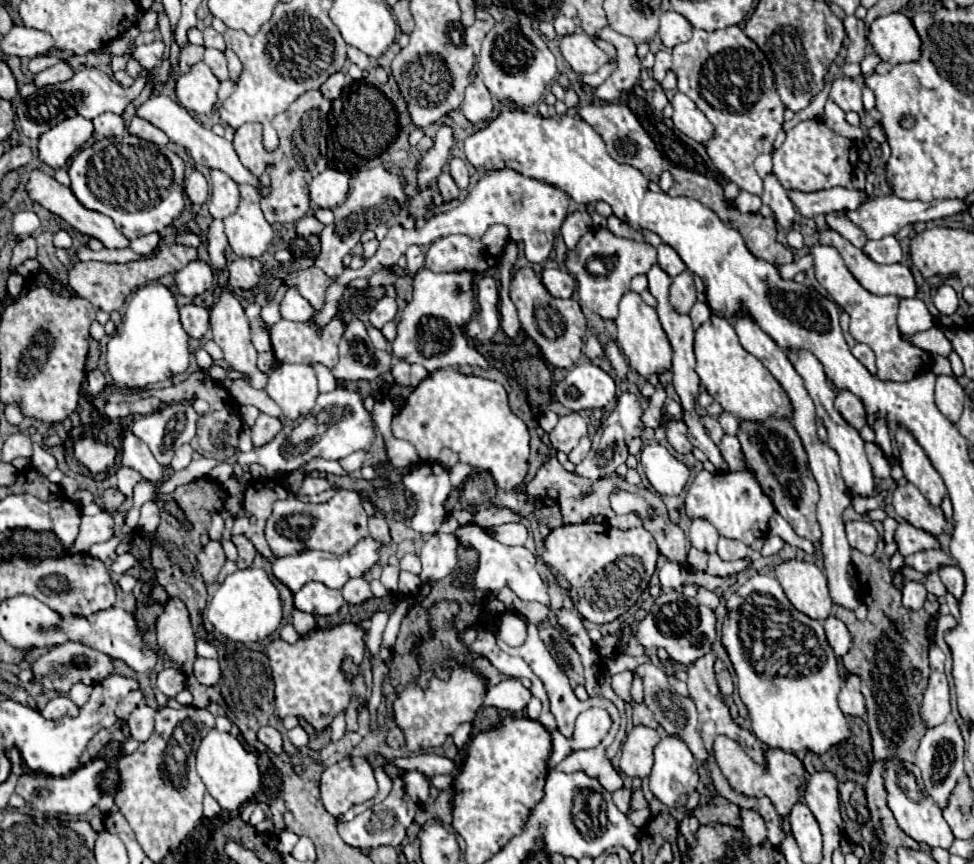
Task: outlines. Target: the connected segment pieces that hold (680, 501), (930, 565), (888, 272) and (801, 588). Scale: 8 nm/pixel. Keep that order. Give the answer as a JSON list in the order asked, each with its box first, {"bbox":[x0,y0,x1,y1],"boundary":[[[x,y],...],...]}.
[{"bbox":[663,495,685,523],"boundary":[[[677,495],[677,497],[663,497],[667,509],[669,509],[669,519],[673,523],[679,523],[681,521],[681,511],[685,507],[685,497],[683,495]]]},{"bbox":[905,549,957,573],"boundary":[[[931,549],[931,551],[921,551],[921,553],[913,553],[913,555],[905,557],[905,565],[913,567],[921,573],[933,573],[945,565],[957,565],[957,563],[953,561],[951,555],[943,553],[941,549]]]},{"bbox":[819,229,917,299],"boundary":[[[831,229],[819,235],[819,243],[833,245],[841,253],[847,269],[869,293],[897,295],[901,299],[917,295],[917,283],[907,265],[901,265],[901,263],[879,265],[871,261],[861,249],[853,247],[847,239],[843,239],[837,231],[831,231]]]},{"bbox":[775,559,833,621],"boundary":[[[799,559],[783,561],[777,565],[775,573],[795,609],[801,609],[801,613],[817,621],[825,621],[831,615],[833,601],[829,597],[825,573],[815,563]]]}]

